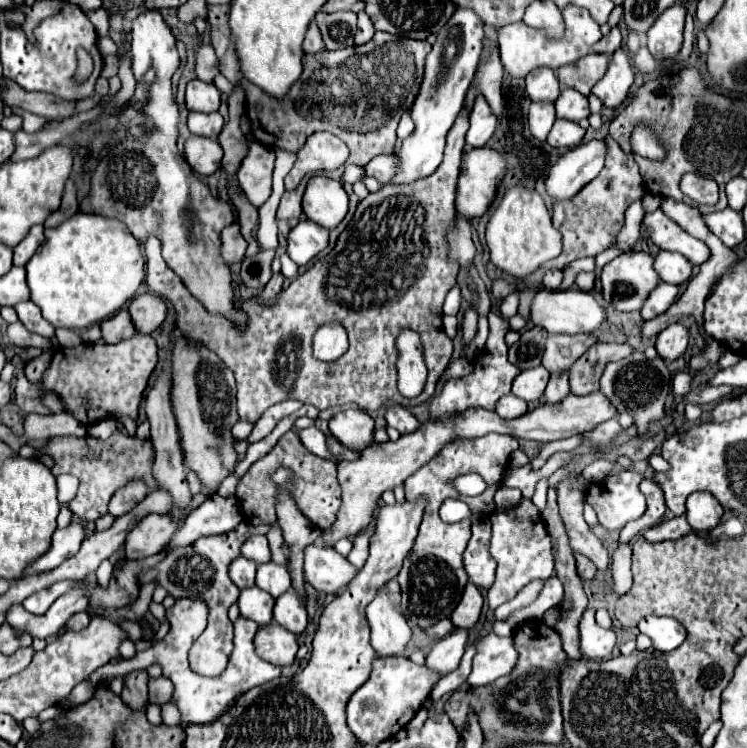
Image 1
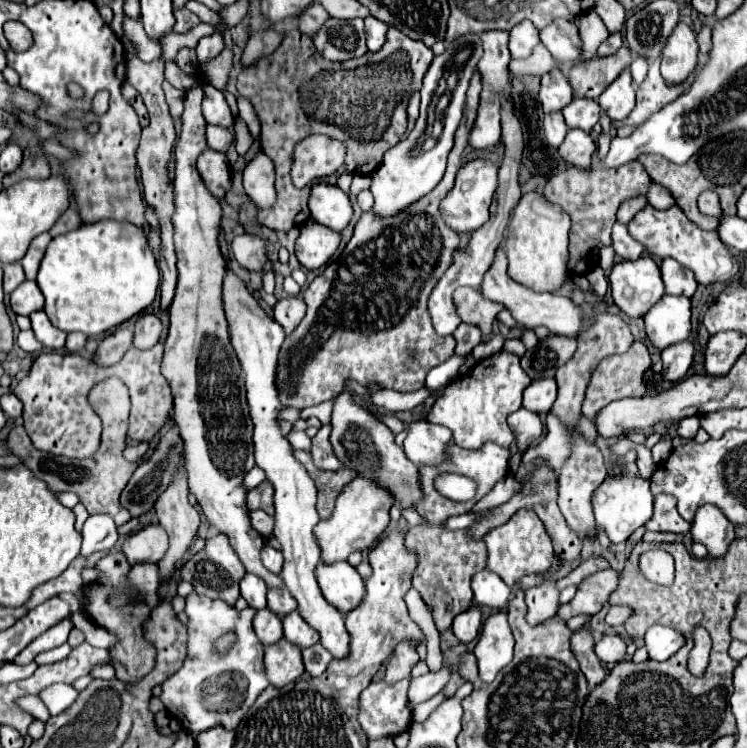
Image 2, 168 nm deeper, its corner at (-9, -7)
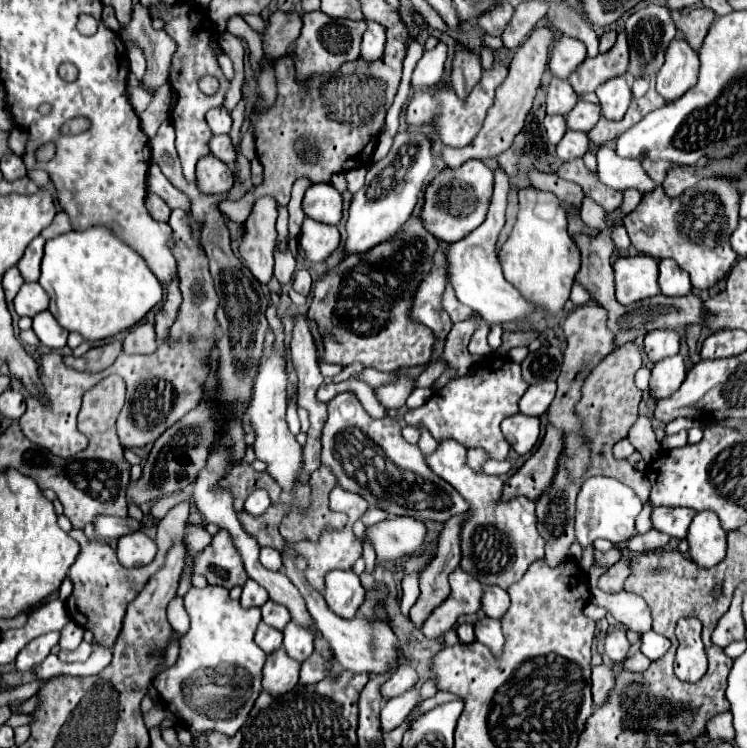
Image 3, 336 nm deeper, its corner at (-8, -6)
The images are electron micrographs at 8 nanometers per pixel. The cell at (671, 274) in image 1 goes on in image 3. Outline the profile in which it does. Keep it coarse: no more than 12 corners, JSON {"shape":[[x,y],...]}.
{"shape":[[672,259],[660,261],[658,283],[668,297],[692,291],[688,273]]}

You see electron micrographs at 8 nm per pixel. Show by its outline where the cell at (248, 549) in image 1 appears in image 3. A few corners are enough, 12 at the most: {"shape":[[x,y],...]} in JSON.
{"shape":[[272,547],[260,549],[260,563],[270,571],[282,569],[280,553]]}

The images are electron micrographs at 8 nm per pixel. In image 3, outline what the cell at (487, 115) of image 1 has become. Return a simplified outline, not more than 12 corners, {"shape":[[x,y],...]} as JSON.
{"shape":[[494,63],[466,101],[454,91],[414,93],[410,125],[438,127],[450,147],[466,147],[482,129],[508,69]]}

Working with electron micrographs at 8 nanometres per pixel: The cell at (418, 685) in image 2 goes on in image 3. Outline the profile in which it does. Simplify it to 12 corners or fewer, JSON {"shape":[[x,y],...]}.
{"shape":[[420,687],[392,697],[380,713],[384,731],[410,715],[420,699]]}

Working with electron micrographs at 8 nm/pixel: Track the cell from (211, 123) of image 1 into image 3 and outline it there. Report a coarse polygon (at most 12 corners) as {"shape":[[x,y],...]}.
{"shape":[[212,135],[210,151],[228,165],[236,159],[228,135]]}

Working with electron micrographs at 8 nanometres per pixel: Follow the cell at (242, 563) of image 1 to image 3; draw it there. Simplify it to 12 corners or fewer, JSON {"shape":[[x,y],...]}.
{"shape":[[248,579],[242,587],[242,607],[262,607],[268,593]]}

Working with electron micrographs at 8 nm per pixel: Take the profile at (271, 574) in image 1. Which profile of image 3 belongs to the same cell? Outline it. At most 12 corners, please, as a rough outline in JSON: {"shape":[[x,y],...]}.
{"shape":[[276,601],[262,605],[262,621],[282,631],[290,611]]}

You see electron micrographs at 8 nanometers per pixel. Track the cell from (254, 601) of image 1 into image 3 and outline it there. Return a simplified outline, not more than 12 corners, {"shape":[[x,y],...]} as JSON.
{"shape":[[260,621],[254,641],[266,653],[282,645],[282,631]]}

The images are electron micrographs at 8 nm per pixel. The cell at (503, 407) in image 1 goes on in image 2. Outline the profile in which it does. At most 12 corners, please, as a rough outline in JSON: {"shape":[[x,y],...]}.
{"shape":[[525,408],[507,418],[517,453],[509,460],[515,473],[523,452],[541,436],[541,418]]}

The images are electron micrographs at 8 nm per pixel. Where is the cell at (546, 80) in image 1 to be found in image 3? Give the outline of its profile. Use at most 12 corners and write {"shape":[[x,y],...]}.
{"shape":[[552,77],[548,115],[566,115],[578,101],[568,81]]}

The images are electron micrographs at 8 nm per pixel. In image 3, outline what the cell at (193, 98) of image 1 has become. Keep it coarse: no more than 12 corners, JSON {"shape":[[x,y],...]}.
{"shape":[[224,107],[206,113],[212,133],[228,133],[232,127],[230,113]]}

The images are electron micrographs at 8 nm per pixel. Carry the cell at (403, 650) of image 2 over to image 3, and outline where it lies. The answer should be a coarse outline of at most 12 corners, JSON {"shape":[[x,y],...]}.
{"shape":[[402,663],[382,685],[382,697],[396,697],[418,683],[412,663]]}

